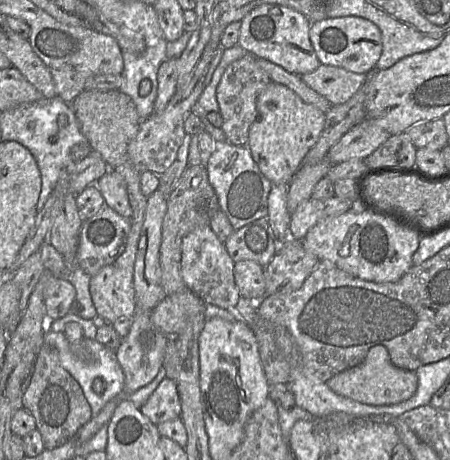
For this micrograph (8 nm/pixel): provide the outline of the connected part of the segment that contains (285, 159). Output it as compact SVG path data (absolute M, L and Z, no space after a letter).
M271 82L257 98L257 117L249 130L248 148L262 174L272 184L288 184L308 151L317 143L326 114L304 102L288 87Z

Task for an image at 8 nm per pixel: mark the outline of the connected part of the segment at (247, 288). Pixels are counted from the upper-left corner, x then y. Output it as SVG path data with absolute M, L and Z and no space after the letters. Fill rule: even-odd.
M252 260L235 263L235 283L242 297L260 301L266 294L265 268Z

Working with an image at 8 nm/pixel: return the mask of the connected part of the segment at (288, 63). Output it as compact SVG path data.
M264 4L241 20L238 44L256 58L268 60L298 76L315 71L320 61L310 41L311 22L291 8Z

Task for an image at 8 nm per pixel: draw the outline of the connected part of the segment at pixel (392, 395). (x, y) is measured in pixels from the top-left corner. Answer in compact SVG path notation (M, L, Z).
M374 345L369 349L362 363L334 375L326 383L335 393L357 402L390 405L410 399L417 390L418 378L415 371L394 366L385 346Z

